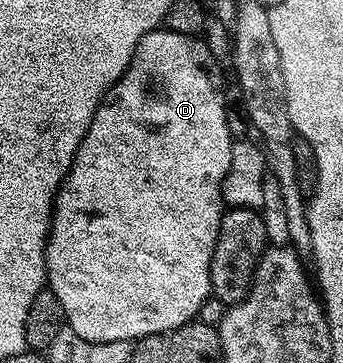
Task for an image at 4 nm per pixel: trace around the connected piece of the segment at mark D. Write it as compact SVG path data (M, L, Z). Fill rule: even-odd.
M155 30L140 38L128 70L107 90L92 118L92 126L88 126L88 134L84 134L84 142L80 142L76 150L70 172L58 189L54 214L50 217L50 236L46 239L46 282L48 291L56 294L64 310L68 328L90 343L137 342L146 336L171 332L189 324L201 313L198 311L205 306L206 299L211 299L210 263L224 211L222 183L232 162L234 145L226 117L228 97L222 93L222 72L218 64L205 39L165 30Z

